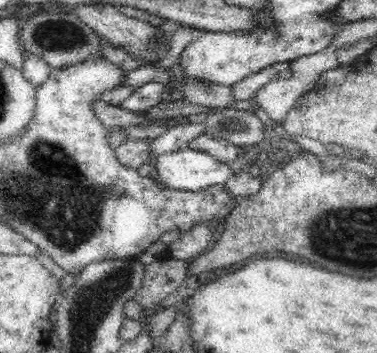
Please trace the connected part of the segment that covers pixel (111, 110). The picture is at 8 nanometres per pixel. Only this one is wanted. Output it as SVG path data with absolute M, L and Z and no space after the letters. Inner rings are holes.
M101 99L94 101L93 109L100 122L102 122L103 127L108 130L121 130L122 128L130 128L130 126L136 126L137 128L165 126L169 130L177 125L190 123L186 116L180 119L175 117L153 119L148 117L148 111L134 112L133 110L126 110L120 106L105 103ZM184 120L188 121L184 122Z

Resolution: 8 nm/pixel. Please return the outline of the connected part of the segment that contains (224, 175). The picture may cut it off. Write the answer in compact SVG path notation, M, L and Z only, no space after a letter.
M187 150L158 154L156 170L173 191L198 192L220 186L230 178L230 167L208 153Z

